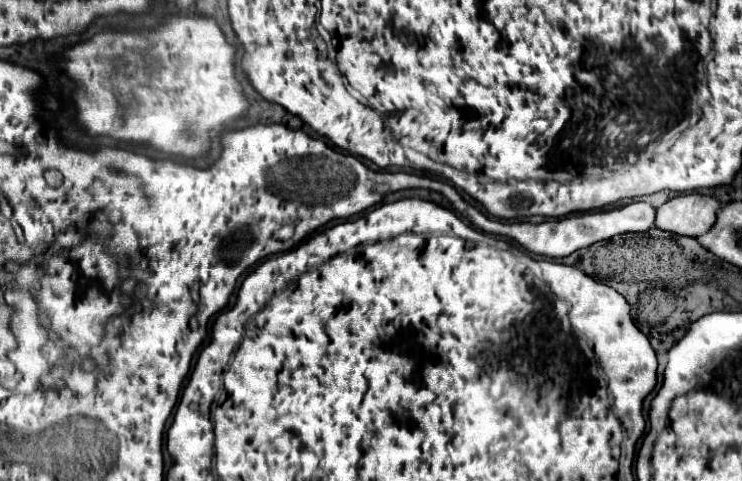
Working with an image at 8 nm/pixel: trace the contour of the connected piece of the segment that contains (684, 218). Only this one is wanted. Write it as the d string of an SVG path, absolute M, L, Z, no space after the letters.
M697 193L675 197L657 207L655 227L677 235L699 237L701 233L707 233L707 229L711 229L715 223L719 205L721 203L717 199Z

